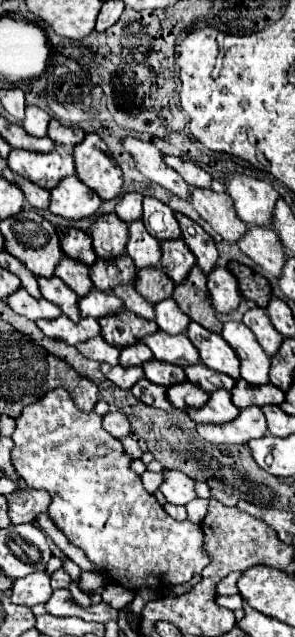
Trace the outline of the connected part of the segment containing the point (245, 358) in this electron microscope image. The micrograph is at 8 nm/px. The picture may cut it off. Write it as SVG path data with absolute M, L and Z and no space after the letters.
M227 321L223 323L221 337L233 347L237 359L241 361L241 377L253 385L269 383L269 357L257 343L255 335L243 323Z

